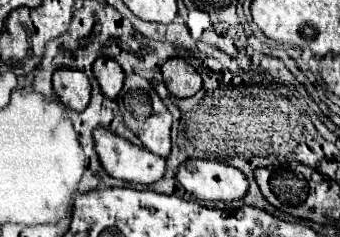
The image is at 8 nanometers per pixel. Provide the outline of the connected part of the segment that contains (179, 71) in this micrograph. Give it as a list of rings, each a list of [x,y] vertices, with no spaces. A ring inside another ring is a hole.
[[[173,57],[165,61],[161,67],[161,73],[163,73],[163,81],[167,89],[171,91],[171,95],[179,99],[193,97],[203,85],[201,75],[181,57]]]

